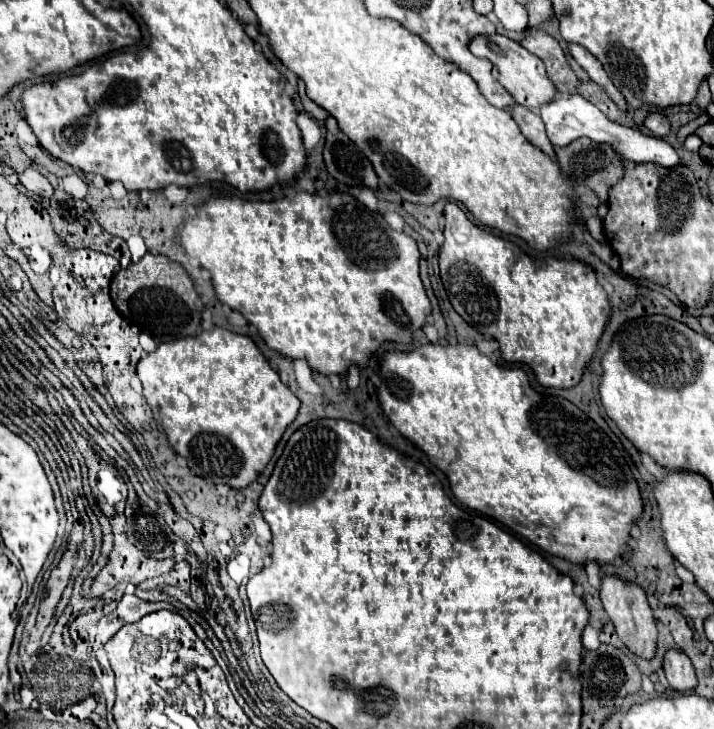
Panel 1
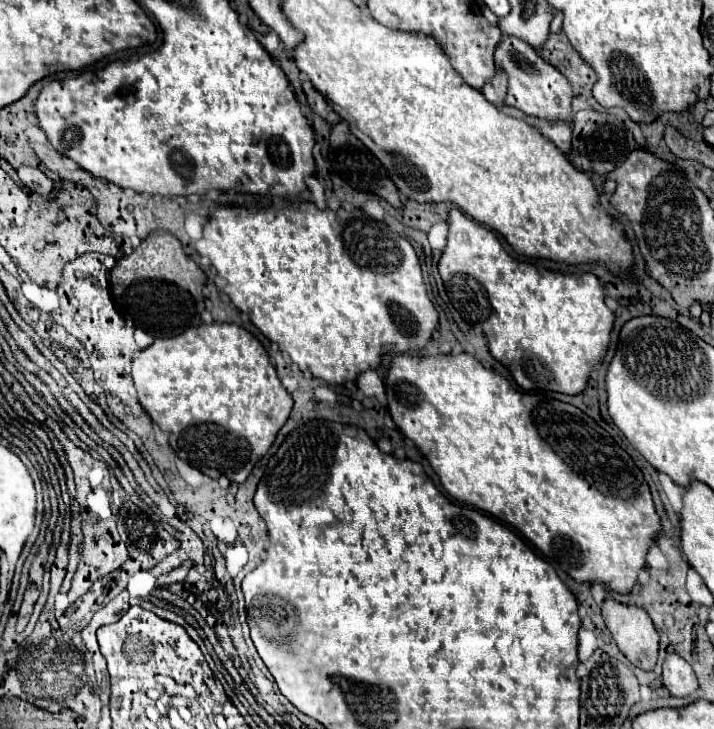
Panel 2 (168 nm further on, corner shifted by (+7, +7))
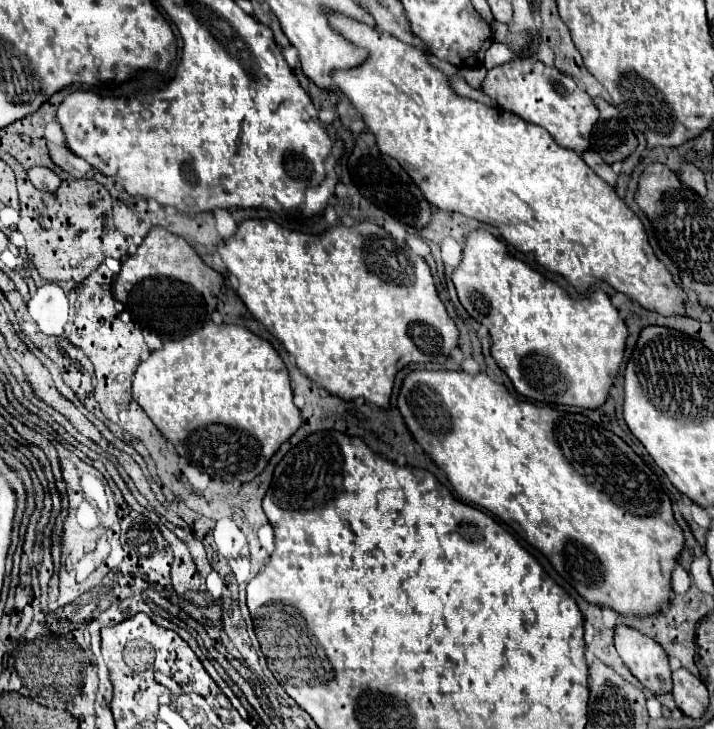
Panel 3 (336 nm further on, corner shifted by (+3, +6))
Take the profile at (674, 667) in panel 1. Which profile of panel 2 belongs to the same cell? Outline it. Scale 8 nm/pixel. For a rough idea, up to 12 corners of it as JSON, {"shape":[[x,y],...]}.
{"shape":[[668,654],[662,668],[672,696],[698,688],[692,666],[680,654]]}

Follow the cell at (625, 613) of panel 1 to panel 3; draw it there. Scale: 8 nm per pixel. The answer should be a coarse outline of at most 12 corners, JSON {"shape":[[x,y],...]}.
{"shape":[[626,625],[614,629],[616,651],[654,695],[672,693],[666,651]]}

